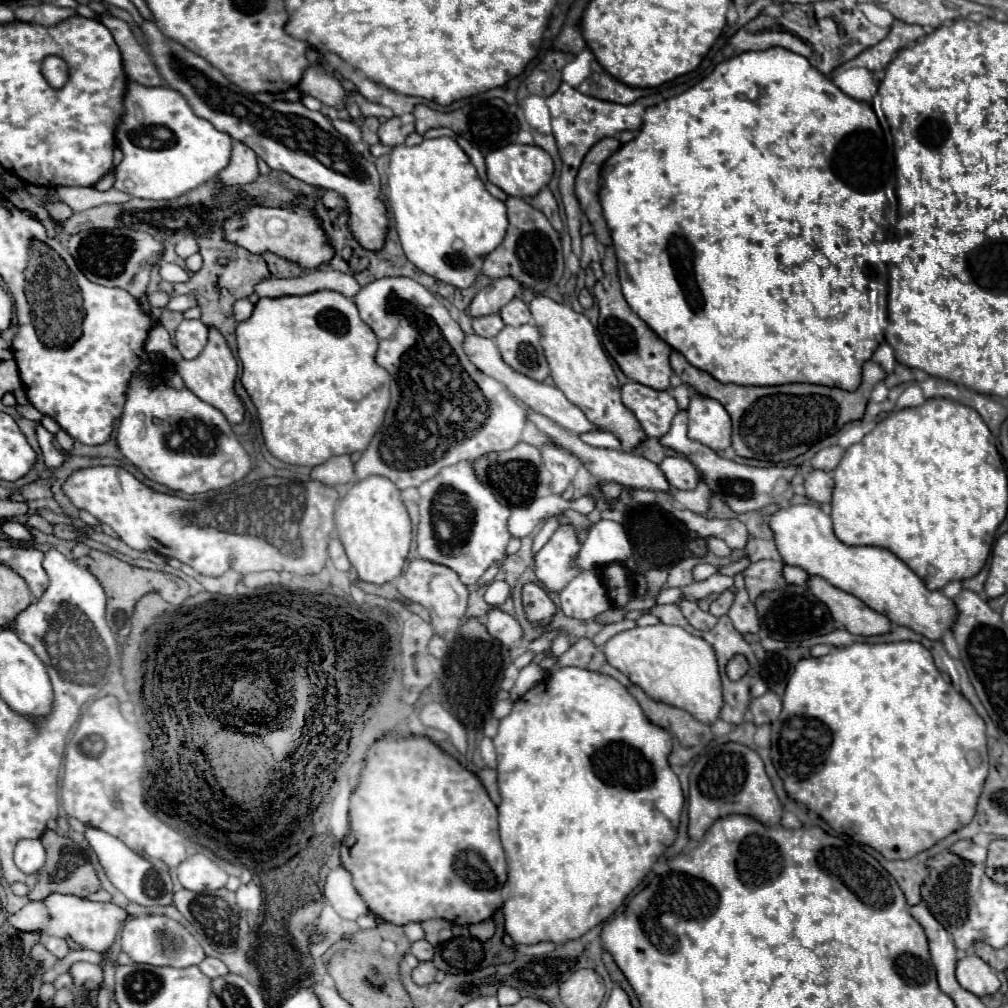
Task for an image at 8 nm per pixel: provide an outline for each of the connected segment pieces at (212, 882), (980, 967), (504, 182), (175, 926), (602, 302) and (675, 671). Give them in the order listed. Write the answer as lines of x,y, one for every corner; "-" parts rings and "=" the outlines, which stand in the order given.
194,854
178,866
178,880
186,890
214,892
226,886
228,874
204,854
=
968,954
962,960
958,960
956,978
962,988
966,988
976,996
996,994
1000,990
1000,980
996,972
974,954
=
508,144
504,148
498,148
496,152
490,152
486,156
486,168
488,168
488,180
504,190
508,196
536,196
540,188
544,188
552,174
554,174
554,164
552,158
546,150
540,146
524,146
524,144
=
134,916
128,918
120,932
120,948
140,964
152,964
152,966
174,966
174,968
186,968
192,964
200,964
206,956
198,940
176,920
170,920
166,916
=
608,246
606,248
606,256
602,260
602,268
604,268
604,276
596,282
596,300
600,306
600,318
598,318
598,332
600,332
600,340
604,350
610,354
610,358
614,358
614,362
620,366
620,370
626,374
628,380
644,384
648,388
654,390
668,390
670,388
670,376
672,376
672,368
668,362
668,356
672,352
672,348
660,340
650,328
648,324
644,324
644,320
640,320
640,316
636,316
620,290
620,282
618,282
618,270
616,270
616,256
614,250
=
668,624
636,626
632,630
624,630
624,632
616,634
616,636
612,636
606,642
606,646
604,646
604,654
606,654
608,662
614,668
618,668
620,672
624,672
632,680
632,684
644,688
644,692
648,692
648,696
652,696
654,700
664,700
666,704
672,704
676,708
684,708
696,720
708,724
710,730
712,730
712,740
710,742
716,738
722,744
730,742
730,740
726,740
726,736
732,732
734,726
740,726
740,724
730,724
730,722
726,722
726,720
720,718
722,704
724,704
724,700
722,700
722,682
720,682
720,676
722,681
722,674
718,674
718,662
716,662
716,654
712,650
712,646
706,640
702,640
698,636
692,636
684,628
680,628
680,626
668,626

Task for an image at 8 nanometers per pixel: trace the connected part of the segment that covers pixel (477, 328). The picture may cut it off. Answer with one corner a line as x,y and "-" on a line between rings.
488,314
488,316
478,316
478,318
472,318
472,328
476,334
480,336
486,336
486,338
494,338
502,328
504,328
504,322
498,314

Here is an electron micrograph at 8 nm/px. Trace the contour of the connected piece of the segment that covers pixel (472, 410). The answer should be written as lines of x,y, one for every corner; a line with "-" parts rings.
396,276
396,278
382,278
382,280
376,280
368,286
364,286
356,298
354,298
354,304
358,306
358,312
360,312
360,318
372,328
372,332
376,334
378,338
378,354
376,354
376,362
388,370
390,374
390,408
386,412
386,420
382,424
382,428
376,432
376,436
372,438
372,442
368,444
368,448
364,450
362,458
356,462
356,478
362,480
366,476
372,476
372,474
378,474
378,476
386,476
388,480
392,480
400,490
406,490
406,488
418,488
422,482
434,478
442,468
446,466
452,466
452,464
458,464
460,460
478,460
490,452
502,452
502,450
508,450
512,446
516,446
520,442
520,434
526,426
526,408
508,392
508,388
504,388
504,384
500,384
498,380
492,380
490,376
486,376
484,372
480,372
470,360
468,356
464,354
462,350
462,342
464,342
464,332
460,330
458,322
454,322
450,318
450,312
444,308
444,304
434,296
430,294
422,284
418,284
416,280
410,280
410,278
404,278
404,276

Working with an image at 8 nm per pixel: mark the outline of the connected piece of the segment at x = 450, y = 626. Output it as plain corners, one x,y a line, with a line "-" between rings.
412,560
408,568
396,578
396,588
400,594
410,600
422,604
430,612
430,622
438,636
444,636
448,632
458,630
468,604
468,588
460,584
456,572
450,568
444,568
440,564
428,564
426,560

